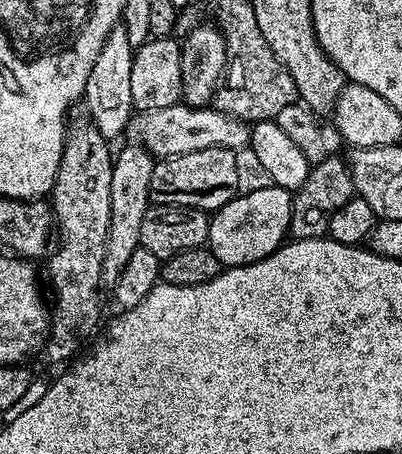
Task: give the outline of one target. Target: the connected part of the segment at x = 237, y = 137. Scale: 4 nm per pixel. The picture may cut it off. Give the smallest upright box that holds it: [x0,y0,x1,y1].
[130,104,249,160]

